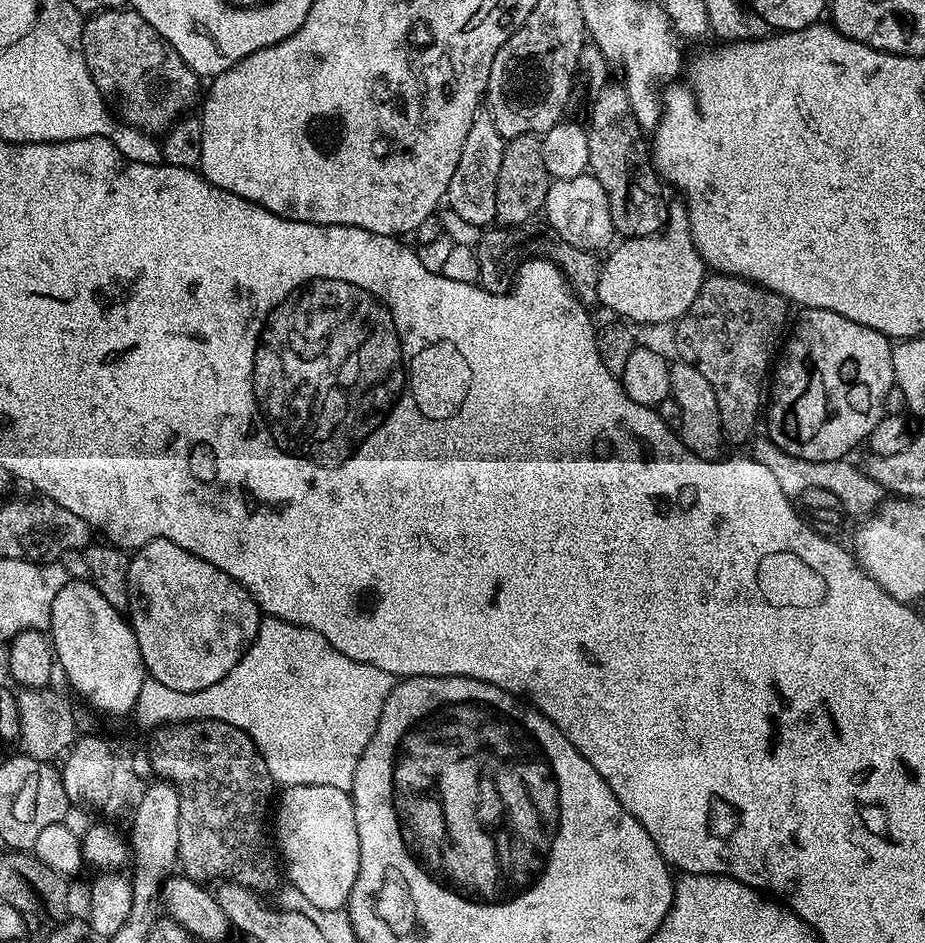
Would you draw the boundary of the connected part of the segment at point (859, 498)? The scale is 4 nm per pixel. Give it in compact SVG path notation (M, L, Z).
M767 438L758 440L751 445L751 448L753 447L750 452L751 459L762 462L762 466L766 466L766 470L770 470L770 474L774 474L778 486L782 486L782 490L789 498L798 498L802 494L802 490L810 490L811 488L830 490L830 494L838 496L844 506L845 513L851 517L852 515L863 515L862 517L871 515L881 505L884 492L880 484L867 471L862 472L854 465L848 464L847 459L810 462L786 454L772 440Z

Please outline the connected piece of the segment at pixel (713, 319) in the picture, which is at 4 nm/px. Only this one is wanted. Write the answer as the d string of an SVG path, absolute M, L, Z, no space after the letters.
M712 274L705 279L688 312L675 325L679 359L694 366L714 386L722 430L736 444L747 445L753 439L756 415L762 412L760 395L763 392L765 395L765 384L789 323L788 308L789 301L769 288L761 288L740 276Z

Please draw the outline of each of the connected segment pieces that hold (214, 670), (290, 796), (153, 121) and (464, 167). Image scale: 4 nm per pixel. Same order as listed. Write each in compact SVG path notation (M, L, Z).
M151 540L139 548L129 559L128 579L144 603L144 620L134 627L147 675L170 690L197 692L222 682L258 634L262 613L251 594L173 540Z
M313 784L289 785L281 792L283 794L276 814L274 840L279 855L285 862L284 870L290 878L289 883L301 890L318 909L341 911L348 903L360 870L360 843L351 795L342 788Z
M106 8L89 15L82 30L82 50L86 68L94 78L97 89L117 88L124 99L124 116L144 132L160 132L172 127L189 111L196 100L201 81L196 71L131 8Z
M487 107L477 108L470 122L470 134L466 134L466 143L462 146L462 158L458 158L458 167L446 197L449 204L468 224L488 226L496 220L496 191L498 190L498 169L502 167L504 137L494 130L494 118L490 118Z

